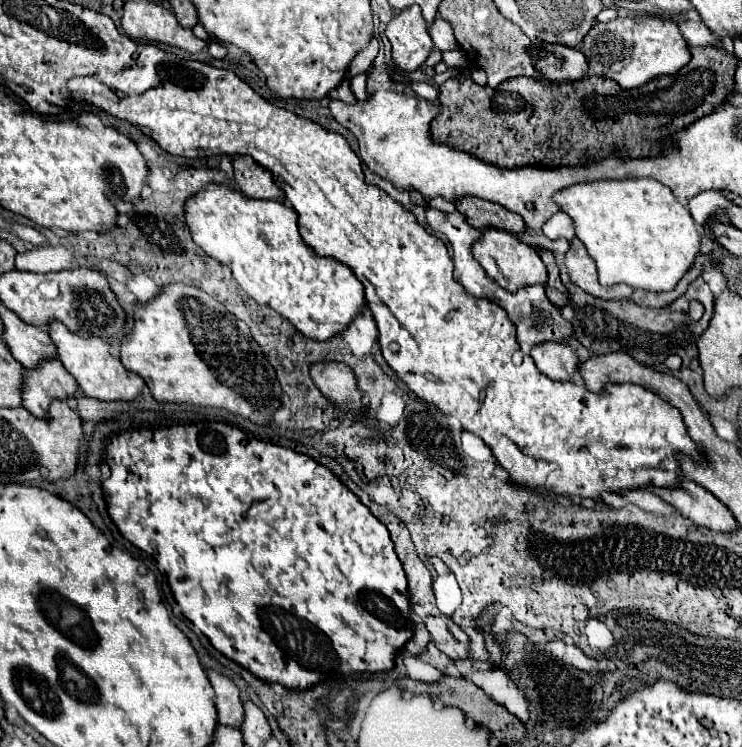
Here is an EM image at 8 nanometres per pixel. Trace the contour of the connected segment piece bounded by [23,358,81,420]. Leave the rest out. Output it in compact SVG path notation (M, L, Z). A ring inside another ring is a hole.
M57 358L45 360L39 368L25 372L23 402L33 416L49 420L51 400L75 396L81 396L81 388Z

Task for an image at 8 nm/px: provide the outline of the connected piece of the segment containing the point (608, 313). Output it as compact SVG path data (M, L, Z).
M559 260L561 280L569 290L569 304L563 306L561 316L571 322L575 338L595 354L609 354L609 352L629 352L637 362L645 366L663 364L669 354L679 354L683 358L683 366L689 366L691 360L697 358L697 340L709 326L713 316L713 294L707 284L699 284L695 290L695 300L705 306L705 314L701 320L691 320L683 310L669 310L669 308L641 308L629 300L601 300L595 298L581 288L577 288L565 270L563 260Z

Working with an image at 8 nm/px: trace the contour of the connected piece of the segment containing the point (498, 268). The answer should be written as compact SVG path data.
M485 230L483 240L473 244L473 256L485 268L487 276L509 292L517 292L523 286L535 286L547 282L547 270L541 262L537 250L525 242L521 242L515 234L507 234L501 230Z

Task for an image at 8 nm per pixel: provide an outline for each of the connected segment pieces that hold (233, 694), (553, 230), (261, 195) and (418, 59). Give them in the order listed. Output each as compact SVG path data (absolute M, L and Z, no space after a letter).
M209 670L209 680L215 690L215 706L219 724L241 728L243 724L243 700L239 688L223 674Z
M557 212L555 216L551 216L547 220L547 224L543 226L543 234L551 240L557 238L567 238L573 240L575 238L575 228L573 228L573 220L565 214L565 212Z
M251 156L233 158L233 174L237 188L257 200L283 200L281 188L275 186L269 170L259 166Z
M409 6L395 14L385 28L385 36L391 42L393 62L405 72L421 68L433 50L433 40L427 32L421 8L417 6Z

